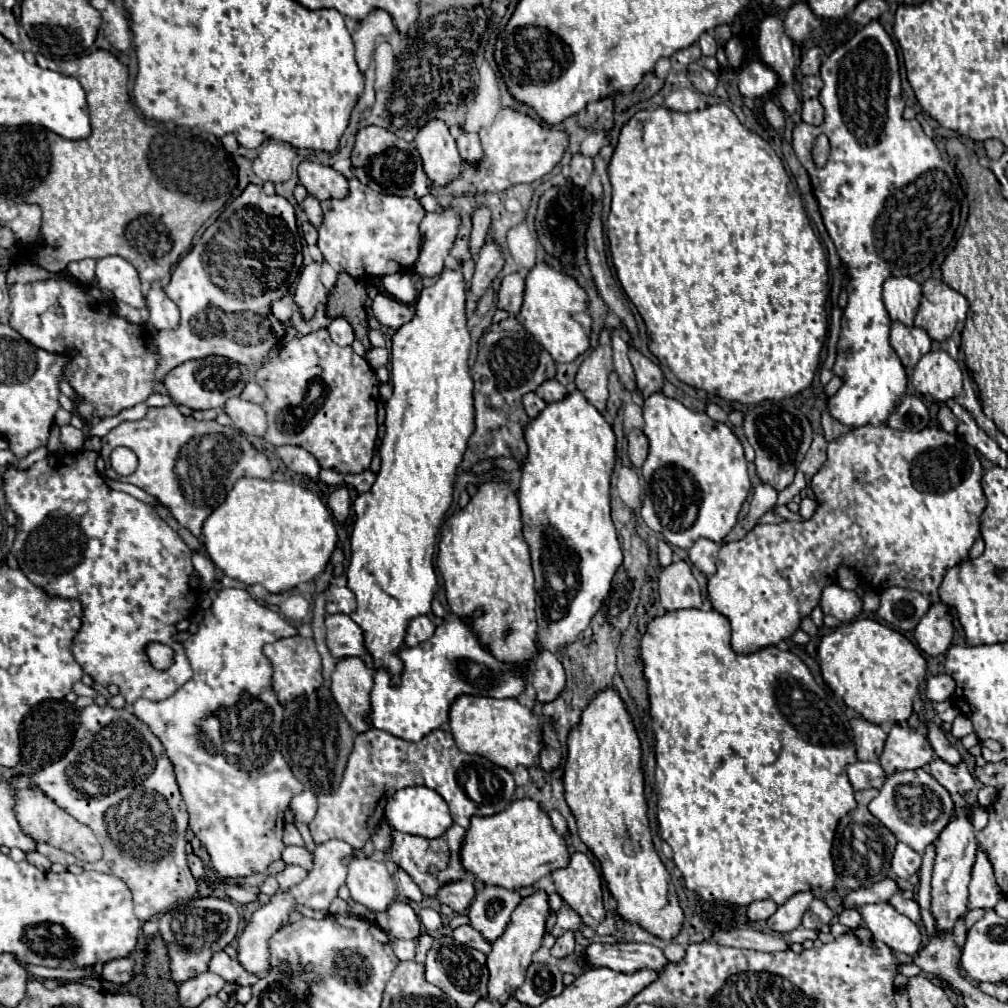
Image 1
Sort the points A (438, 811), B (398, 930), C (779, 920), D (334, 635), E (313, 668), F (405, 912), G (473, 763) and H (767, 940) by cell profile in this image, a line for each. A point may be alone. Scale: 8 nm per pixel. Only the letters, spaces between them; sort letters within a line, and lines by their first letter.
A
B F
C
D
E
G
H

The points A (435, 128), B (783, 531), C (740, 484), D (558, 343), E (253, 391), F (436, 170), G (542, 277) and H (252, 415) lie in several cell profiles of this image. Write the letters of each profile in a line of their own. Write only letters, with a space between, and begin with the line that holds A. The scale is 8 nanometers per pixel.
A F
B
C
D G
E
H

